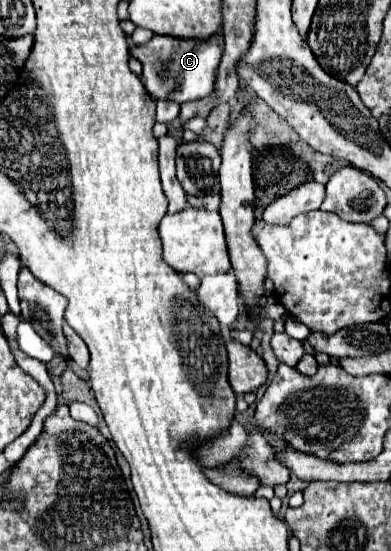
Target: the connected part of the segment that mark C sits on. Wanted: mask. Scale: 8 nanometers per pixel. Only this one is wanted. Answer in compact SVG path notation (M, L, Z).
M155 35L149 43L133 45L131 57L141 61L143 65L143 85L151 93L153 99L169 99L177 103L203 99L213 93L215 71L221 61L223 47L217 39L199 41L199 39L173 39Z

